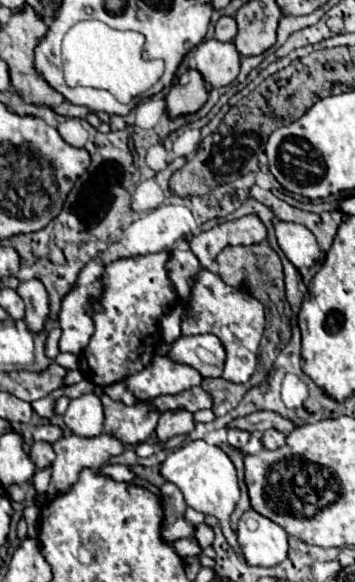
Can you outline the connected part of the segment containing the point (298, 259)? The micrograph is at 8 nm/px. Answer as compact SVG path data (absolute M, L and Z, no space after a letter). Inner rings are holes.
M276 222L276 238L286 258L296 268L310 268L320 260L320 248L316 244L314 234L306 230L306 226L292 222Z

